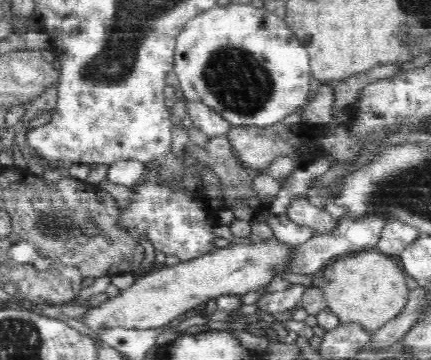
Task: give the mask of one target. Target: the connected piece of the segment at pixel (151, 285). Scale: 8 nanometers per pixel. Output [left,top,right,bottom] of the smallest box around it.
[77,240,293,336]

